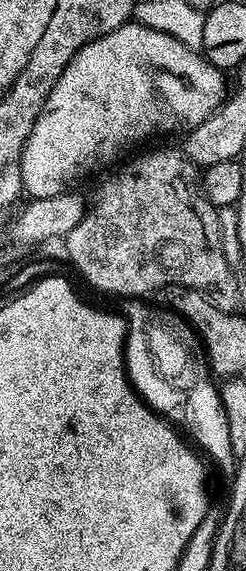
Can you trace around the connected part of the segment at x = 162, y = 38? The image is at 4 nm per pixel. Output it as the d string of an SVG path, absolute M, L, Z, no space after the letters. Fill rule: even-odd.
M132 19L126 21L124 25L115 27L115 31L111 31L107 35L103 35L99 39L84 45L71 59L71 63L67 63L63 75L59 75L59 83L55 83L55 87L47 95L47 99L31 127L31 135L27 135L27 143L21 152L22 190L26 194L29 193L28 196L30 198L59 195L66 192L67 187L72 186L69 185L72 181L77 181L80 177L85 177L88 173L93 173L96 169L101 169L104 165L111 164L128 145L137 145L140 141L145 141L148 137L155 136L156 133L173 133L176 129L188 131L195 128L199 123L203 123L203 119L207 119L213 114L220 107L222 101L225 100L227 96L227 81L225 85L225 77L226 74L214 67L214 65L210 65L198 50L179 43L179 39L175 39L163 31L155 31L155 27L140 25L139 22Z

